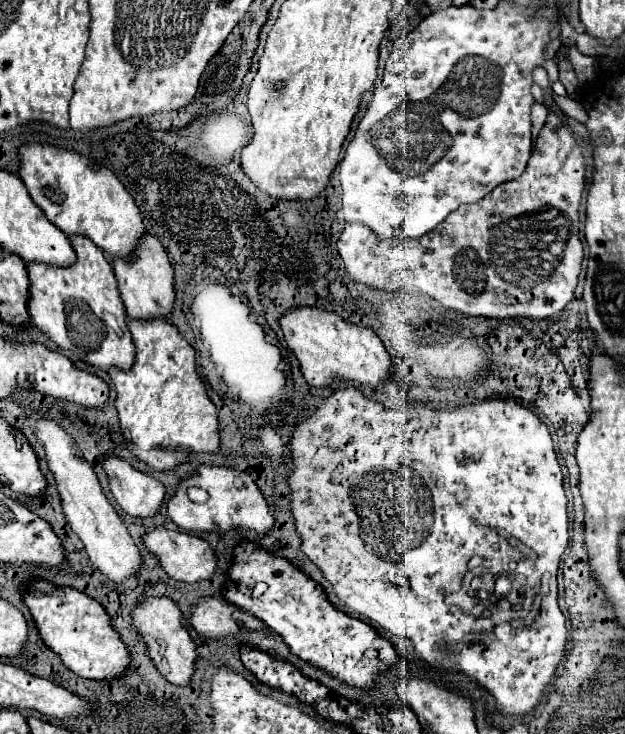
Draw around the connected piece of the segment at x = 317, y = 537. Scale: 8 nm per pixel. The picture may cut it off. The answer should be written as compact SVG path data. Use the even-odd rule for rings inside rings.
M345 388L345 390L335 390L321 406L319 410L305 420L303 424L299 424L299 428L293 432L293 440L291 440L291 450L293 450L293 472L289 476L289 484L293 490L293 498L291 498L291 512L295 516L295 526L297 532L303 540L301 550L303 554L315 562L323 576L333 584L335 594L339 596L339 600L349 606L353 612L363 614L367 618L371 618L373 622L377 622L381 628L389 630L395 636L404 636L411 640L415 648L415 652L429 662L431 666L437 666L437 662L447 660L455 662L457 670L445 670L441 668L439 674L443 680L453 682L455 674L463 674L467 678L471 678L475 684L483 686L487 692L493 694L495 698L495 706L497 712L501 716L507 718L523 718L529 712L533 712L539 706L539 700L545 692L545 688L553 682L557 668L561 664L561 660L565 658L565 650L567 650L567 636L563 636L563 612L559 610L557 604L557 586L549 586L549 594L541 598L539 602L539 612L535 612L533 620L529 624L523 624L521 620L507 620L501 622L501 618L491 620L480 617L487 607L477 608L469 614L465 614L455 605L448 604L445 599L450 594L460 591L462 582L468 573L474 573L468 594L475 597L477 600L480 596L477 593L480 591L489 591L489 585L481 585L481 576L492 574L495 577L500 577L506 572L507 567L504 567L504 545L509 545L504 536L513 536L519 542L523 542L527 548L535 548L535 554L539 560L545 560L545 568L547 572L555 572L557 564L561 560L563 550L567 548L569 536L567 536L567 498L563 492L563 474L561 474L561 466L557 462L557 456L553 452L553 442L551 442L551 434L547 430L547 426L525 406L513 402L513 400L487 400L481 404L471 404L471 406L461 406L455 410L429 410L429 408L413 408L413 410L387 410L381 404L365 398L357 388ZM443 520L451 522L451 534L443 534Z

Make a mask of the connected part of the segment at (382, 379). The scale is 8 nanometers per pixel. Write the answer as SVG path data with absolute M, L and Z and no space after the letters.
M293 308L281 318L281 330L285 342L295 352L301 372L311 386L333 388L337 380L351 382L355 386L371 386L379 390L391 378L391 358L383 348L381 340L371 328L347 324L339 314L315 310L315 308Z

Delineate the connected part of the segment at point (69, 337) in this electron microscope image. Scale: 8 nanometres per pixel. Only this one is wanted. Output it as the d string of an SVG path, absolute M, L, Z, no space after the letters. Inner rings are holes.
M71 240L75 252L77 252L77 264L69 268L57 268L57 266L47 266L47 264L27 264L29 276L31 276L31 318L37 322L37 328L59 348L67 348L73 356L83 360L85 364L99 368L99 370L109 370L109 368L119 368L119 370L131 370L135 364L135 344L131 340L131 332L127 328L127 314L125 306L119 294L119 286L115 280L115 272L111 266L111 260L105 258L91 240Z

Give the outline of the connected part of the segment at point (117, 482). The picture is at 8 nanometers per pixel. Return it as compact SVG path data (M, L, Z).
M115 456L103 458L103 470L109 476L111 492L117 504L133 518L153 518L165 498L165 488L159 480L135 470L125 460Z

